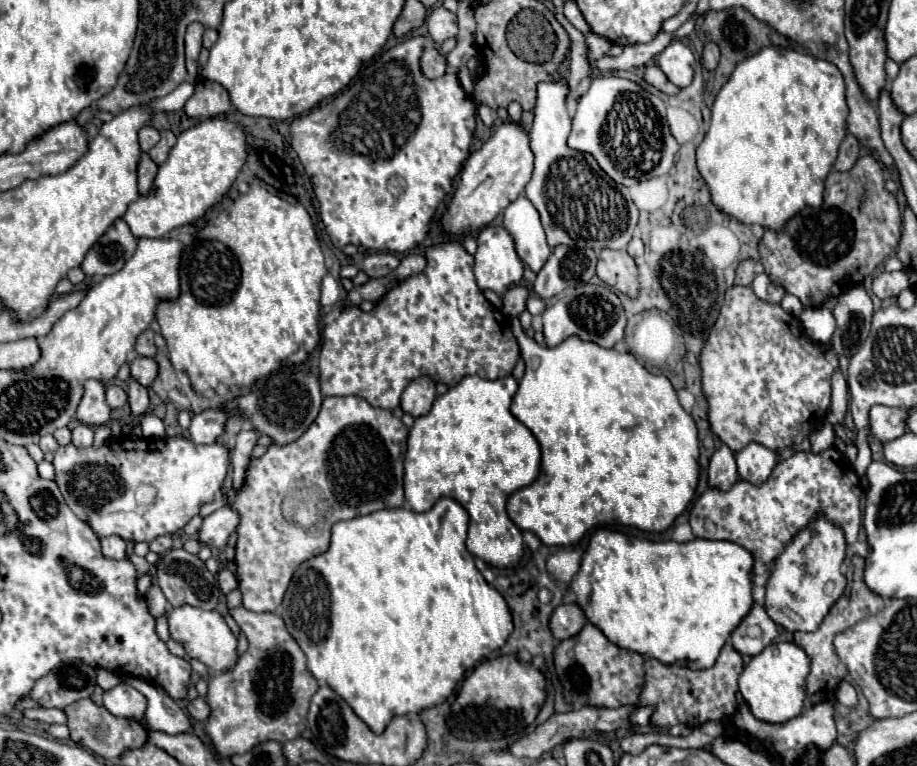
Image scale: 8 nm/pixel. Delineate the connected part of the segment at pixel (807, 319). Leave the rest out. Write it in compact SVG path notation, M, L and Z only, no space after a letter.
M826 306L820 308L806 308L800 314L800 322L804 326L804 334L818 344L828 344L832 338L832 332L836 328L834 316Z

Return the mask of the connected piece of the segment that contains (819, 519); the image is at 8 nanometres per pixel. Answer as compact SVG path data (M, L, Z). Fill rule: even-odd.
M822 512L802 528L774 560L774 570L766 586L764 606L770 618L790 632L814 632L832 604L842 596L846 578L842 574L842 562L846 556L846 538L838 524L832 524Z

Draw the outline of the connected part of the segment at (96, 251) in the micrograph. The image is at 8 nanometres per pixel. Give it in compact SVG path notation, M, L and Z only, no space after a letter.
M118 218L108 232L88 250L86 254L86 264L80 268L88 276L108 276L118 272L126 260L134 254L136 250L136 238L132 236L128 224Z

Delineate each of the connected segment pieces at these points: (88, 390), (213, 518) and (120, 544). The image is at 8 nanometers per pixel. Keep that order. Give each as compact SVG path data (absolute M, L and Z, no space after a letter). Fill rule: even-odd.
M86 380L84 396L80 400L76 418L88 426L100 426L110 422L110 408L106 402L106 388L98 380Z
M230 506L220 508L204 518L198 530L198 540L210 548L224 548L228 536L236 530L236 526L238 526L238 514Z
M120 536L102 538L102 554L110 560L124 560L126 558L126 542Z

